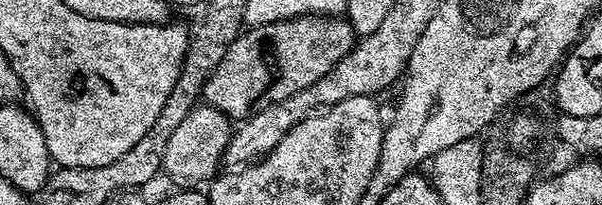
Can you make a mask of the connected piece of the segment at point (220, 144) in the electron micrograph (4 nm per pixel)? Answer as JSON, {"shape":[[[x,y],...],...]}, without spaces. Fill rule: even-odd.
{"shape":[[[205,103],[195,106],[168,139],[162,160],[165,176],[171,178],[178,187],[196,187],[202,181],[209,182],[217,174],[218,165],[221,166],[223,162],[231,132],[231,120],[218,109]]]}

